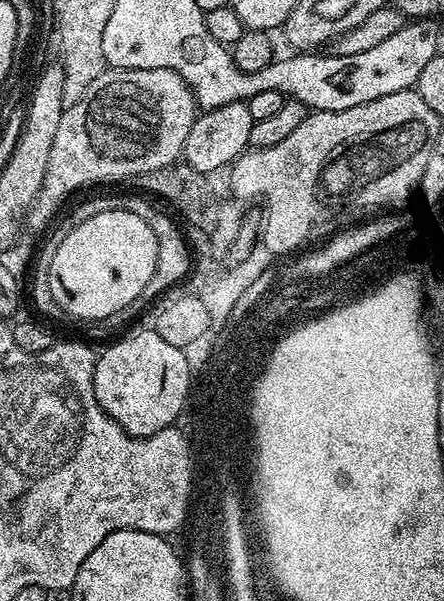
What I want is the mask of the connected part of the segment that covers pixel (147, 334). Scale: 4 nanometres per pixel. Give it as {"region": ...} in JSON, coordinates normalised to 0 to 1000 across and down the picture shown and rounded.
{"region":[[[333,542],[309,546],[250,571],[225,581],[214,609],[209,659],[218,674],[300,725],[338,725],[383,710],[396,700],[390,697],[414,682],[426,659],[430,599],[419,581],[385,576],[376,562],[358,562]]]}

